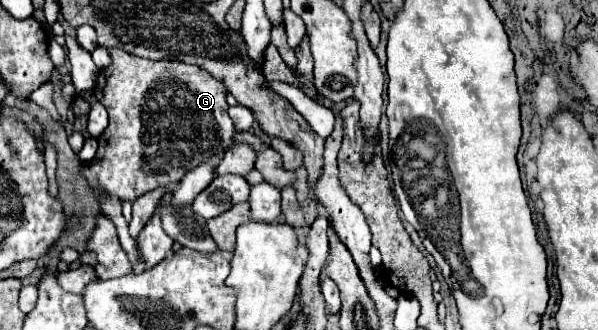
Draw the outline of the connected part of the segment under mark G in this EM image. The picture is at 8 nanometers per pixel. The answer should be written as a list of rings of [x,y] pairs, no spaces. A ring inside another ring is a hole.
[[[108,48],[108,54],[112,62],[106,70],[98,74],[94,94],[98,102],[106,106],[110,124],[98,138],[100,146],[94,160],[80,164],[82,176],[88,182],[96,200],[100,192],[106,192],[108,196],[116,196],[122,204],[134,202],[138,196],[154,190],[156,186],[178,184],[188,170],[196,168],[200,162],[206,162],[214,152],[222,152],[238,142],[250,142],[252,146],[260,144],[260,140],[250,134],[234,132],[232,120],[228,116],[226,88],[220,80],[212,78],[212,74],[208,74],[204,68],[190,66],[178,60],[154,62],[132,56],[120,48]]]

